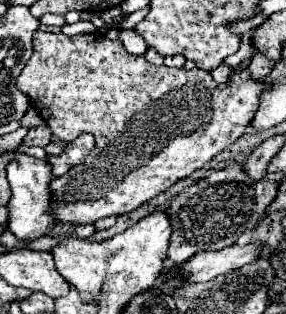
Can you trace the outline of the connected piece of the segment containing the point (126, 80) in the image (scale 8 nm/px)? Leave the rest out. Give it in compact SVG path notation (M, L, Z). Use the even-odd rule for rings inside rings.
M37 30L33 34L33 56L29 60L29 64L23 68L21 76L17 78L17 88L31 100L31 106L39 112L39 116L47 122L47 126L51 128L51 132L55 136L59 136L61 140L65 138L71 138L71 136L79 136L83 132L89 132L95 136L95 148L89 152L85 164L79 164L79 166L73 166L67 174L63 174L61 178L55 178L51 182L51 192L53 192L53 206L55 206L55 212L53 216L59 220L59 222L71 222L71 224L95 224L95 220L99 218L105 218L105 216L119 216L119 214L127 214L135 208L139 208L141 204L145 204L147 200L151 200L153 196L165 192L171 184L175 184L177 180L193 174L195 170L201 170L215 154L219 154L221 150L229 148L239 136L245 134L245 128L251 124L257 108L259 108L259 96L263 90L269 88L269 84L263 84L259 80L253 80L249 76L249 70L239 70L239 72L231 72L229 74L229 80L227 80L227 86L225 84L217 84L213 80L213 76L209 72L201 72L199 68L193 68L193 70L183 70L183 68L167 68L167 66L155 66L155 64L149 64L145 60L145 56L133 56L129 54L121 40L109 40L107 36L103 34L79 34L79 36L65 36L65 34L49 34L49 32L43 32L43 30Z

